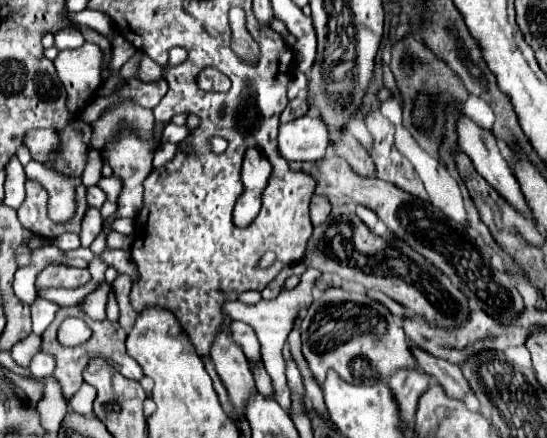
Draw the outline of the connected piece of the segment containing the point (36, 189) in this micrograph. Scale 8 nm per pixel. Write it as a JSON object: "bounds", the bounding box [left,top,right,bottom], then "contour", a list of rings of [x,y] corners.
{"bounds":[16,180,60,240],"contour":[[[28,180],[26,182],[26,200],[22,202],[22,206],[16,212],[18,212],[18,220],[22,222],[24,228],[28,228],[30,232],[40,234],[48,240],[54,240],[60,236],[60,224],[54,224],[48,218],[46,202],[48,202],[46,190],[38,182]]]}

